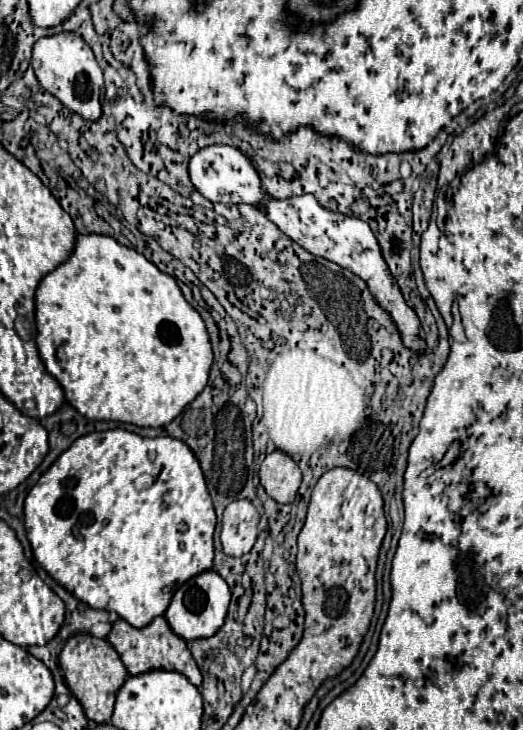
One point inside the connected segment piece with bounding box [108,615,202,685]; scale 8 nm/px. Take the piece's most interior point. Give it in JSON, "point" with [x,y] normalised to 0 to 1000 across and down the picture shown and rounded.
{"point":[298,885]}

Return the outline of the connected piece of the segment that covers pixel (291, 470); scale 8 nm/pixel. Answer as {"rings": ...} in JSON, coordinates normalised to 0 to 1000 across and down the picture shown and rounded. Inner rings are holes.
{"rings":[[[532,615],[509,623],[509,629],[497,637],[497,662],[509,670],[509,675],[535,686],[554,689],[562,686],[562,678],[574,667],[577,648],[558,626],[547,621],[535,621]]]}

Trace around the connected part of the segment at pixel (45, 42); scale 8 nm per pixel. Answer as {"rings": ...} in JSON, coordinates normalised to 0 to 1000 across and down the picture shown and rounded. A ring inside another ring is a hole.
{"rings":[[[119,42],[107,48],[80,51],[69,56],[61,67],[61,92],[76,111],[76,116],[111,133],[134,152],[153,155],[168,166],[184,166],[195,155],[191,133],[199,127],[199,111],[195,111],[195,95],[180,81],[176,67],[164,62],[164,56],[138,42]]]}

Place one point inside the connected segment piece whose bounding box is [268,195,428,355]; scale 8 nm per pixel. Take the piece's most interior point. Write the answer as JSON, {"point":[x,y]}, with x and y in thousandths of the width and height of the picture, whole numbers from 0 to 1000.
{"point":[665,330]}

